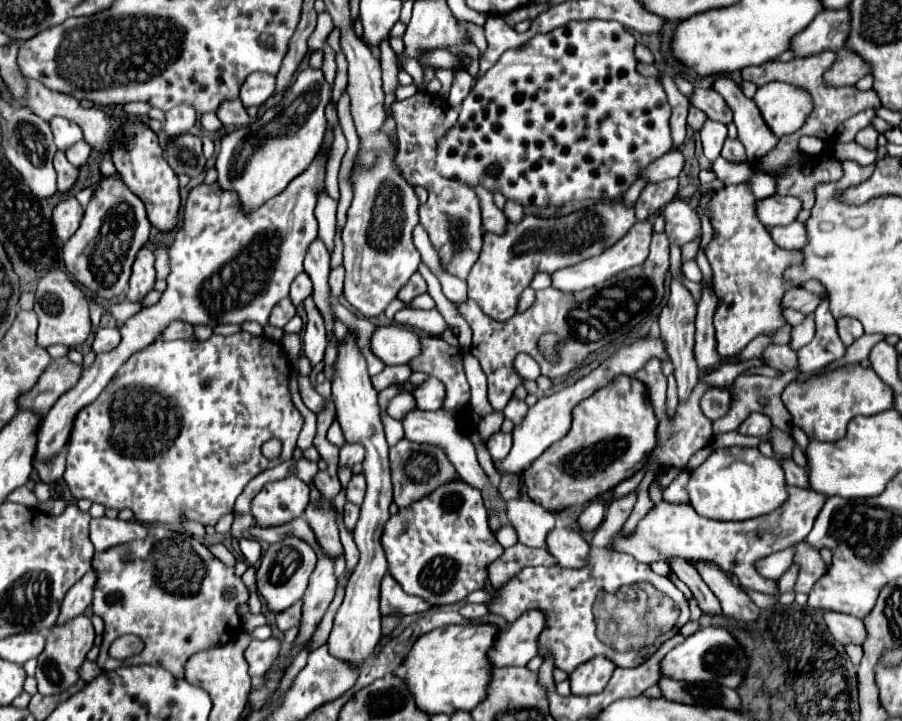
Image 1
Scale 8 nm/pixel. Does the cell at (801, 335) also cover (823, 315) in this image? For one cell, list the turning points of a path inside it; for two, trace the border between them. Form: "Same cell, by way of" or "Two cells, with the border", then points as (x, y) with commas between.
Two cells, with the border (797, 351), (800, 350), (800, 348), (803, 348), (804, 346), (810, 344), (810, 342), (812, 342), (812, 340), (815, 338), (815, 313)

